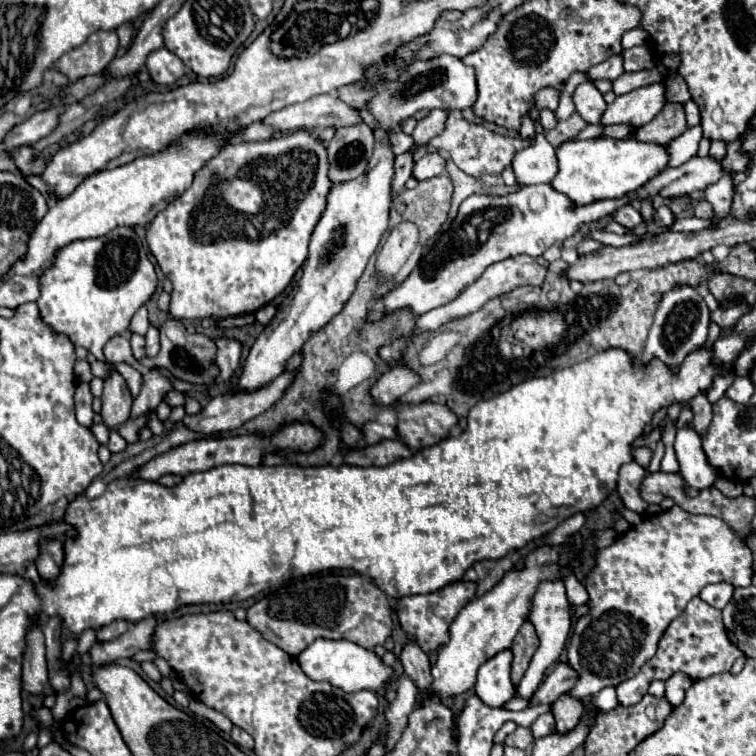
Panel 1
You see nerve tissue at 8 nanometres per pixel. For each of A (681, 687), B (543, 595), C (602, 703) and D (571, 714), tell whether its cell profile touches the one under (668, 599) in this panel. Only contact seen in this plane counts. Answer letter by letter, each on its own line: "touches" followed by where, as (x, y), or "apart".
A: apart
B: touches (570, 633)
C: touches (602, 689)
D: touches (575, 697)

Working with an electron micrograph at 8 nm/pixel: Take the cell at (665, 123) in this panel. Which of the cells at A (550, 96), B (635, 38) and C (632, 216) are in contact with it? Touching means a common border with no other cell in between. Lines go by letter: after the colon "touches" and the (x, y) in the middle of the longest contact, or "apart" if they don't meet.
A: apart
B: apart
C: apart

